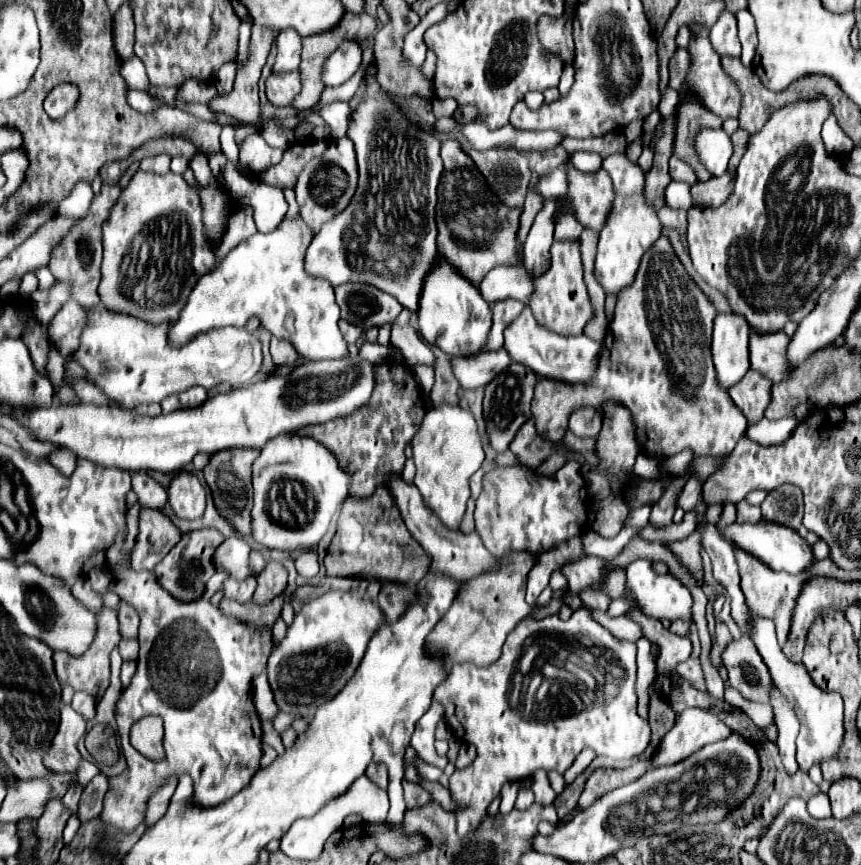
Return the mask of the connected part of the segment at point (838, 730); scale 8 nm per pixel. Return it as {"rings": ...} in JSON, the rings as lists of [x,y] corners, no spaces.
{"rings":[[[752,611],[750,613],[750,621],[752,621],[752,641],[758,649],[758,653],[762,655],[764,663],[770,669],[770,675],[776,683],[776,687],[780,689],[780,693],[784,693],[784,699],[788,701],[788,705],[792,705],[792,709],[796,709],[796,717],[800,721],[800,735],[796,739],[798,751],[796,751],[796,759],[802,771],[808,771],[814,763],[826,761],[828,757],[836,757],[836,753],[840,751],[840,745],[844,741],[844,703],[842,697],[838,693],[824,693],[820,689],[816,689],[816,685],[812,685],[812,679],[808,677],[808,671],[804,669],[804,665],[792,663],[784,651],[780,649],[780,643],[776,639],[776,631],[774,631],[774,623],[770,619],[764,619]]]}

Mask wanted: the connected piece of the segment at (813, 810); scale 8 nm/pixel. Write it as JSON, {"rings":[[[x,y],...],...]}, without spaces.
{"rings":[[[818,793],[808,800],[808,811],[812,817],[816,819],[824,819],[824,817],[830,817],[832,815],[832,807],[830,807],[830,801],[828,801],[828,795],[826,793]]]}

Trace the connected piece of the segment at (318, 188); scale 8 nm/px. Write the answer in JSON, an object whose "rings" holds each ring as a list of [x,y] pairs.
{"rings":[[[348,137],[332,139],[324,155],[314,157],[298,177],[294,191],[296,191],[296,201],[300,205],[302,221],[314,233],[318,233],[322,223],[330,221],[332,217],[336,217],[346,209],[346,205],[352,201],[356,193],[356,185],[358,185],[358,165],[356,165],[356,151],[352,141]]]}

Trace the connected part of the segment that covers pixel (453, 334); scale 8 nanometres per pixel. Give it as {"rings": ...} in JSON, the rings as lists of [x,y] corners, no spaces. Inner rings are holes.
{"rings":[[[442,253],[436,257],[436,265],[426,273],[422,293],[420,293],[420,309],[418,309],[418,325],[426,343],[440,347],[442,351],[460,357],[478,353],[486,341],[486,335],[492,325],[490,305],[480,295],[478,287],[470,281],[464,281],[448,261],[444,261]]]}

